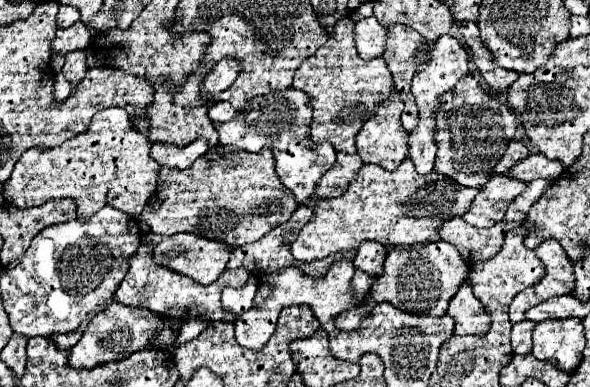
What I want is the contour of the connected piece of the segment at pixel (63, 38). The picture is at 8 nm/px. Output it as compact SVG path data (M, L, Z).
M76 22L66 30L58 30L56 38L52 40L52 50L68 54L72 50L84 50L90 46L90 32L84 22Z

